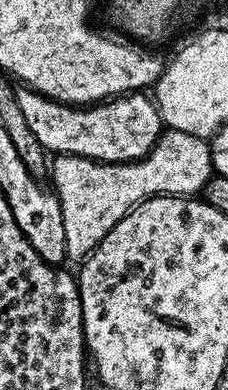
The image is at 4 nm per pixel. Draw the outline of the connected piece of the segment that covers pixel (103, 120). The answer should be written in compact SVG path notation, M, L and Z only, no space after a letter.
M21 85L16 95L27 126L34 131L38 144L52 156L69 154L95 162L136 162L151 152L162 133L156 103L144 92L122 94L91 106L55 102L26 85Z

